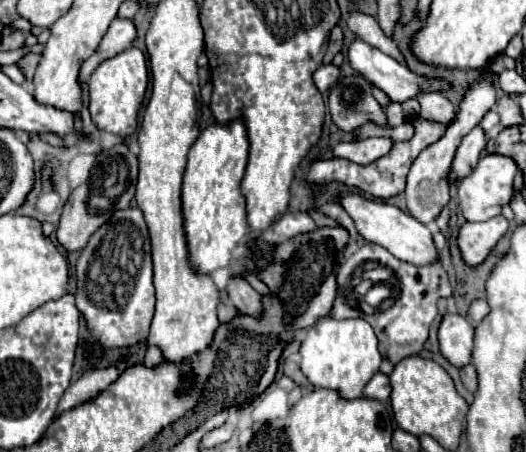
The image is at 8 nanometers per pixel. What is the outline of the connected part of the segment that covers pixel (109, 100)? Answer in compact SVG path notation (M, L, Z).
M129 48L105 62L101 62L89 80L89 112L93 124L101 132L111 132L117 136L129 136L137 128L139 108L147 88L147 62L139 48Z

